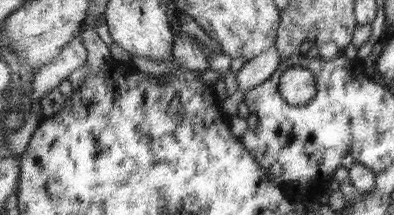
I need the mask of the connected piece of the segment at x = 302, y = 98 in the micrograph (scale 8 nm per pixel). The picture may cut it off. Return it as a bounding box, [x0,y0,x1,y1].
[278,66,317,106]

